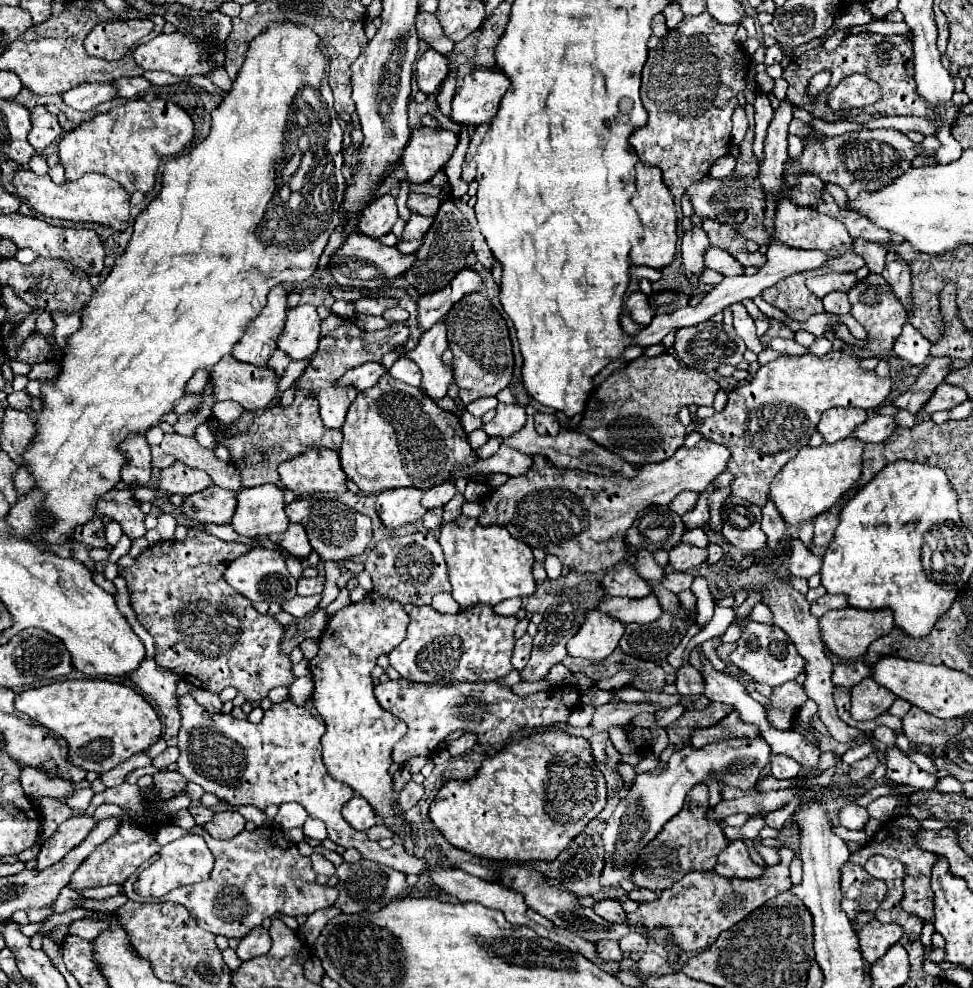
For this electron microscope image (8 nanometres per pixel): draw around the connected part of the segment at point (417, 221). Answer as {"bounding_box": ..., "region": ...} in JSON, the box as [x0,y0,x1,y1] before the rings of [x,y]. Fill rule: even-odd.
{"bounding_box":[402,213,432,241],"region":[[[412,213],[404,231],[402,231],[402,241],[412,241],[412,239],[422,239],[426,235],[426,231],[430,229],[432,219],[430,217],[422,217],[418,213]]]}

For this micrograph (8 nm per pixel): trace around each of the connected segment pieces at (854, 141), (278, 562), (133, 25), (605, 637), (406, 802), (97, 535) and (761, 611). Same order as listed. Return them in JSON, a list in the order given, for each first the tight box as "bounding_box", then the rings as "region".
[{"bounding_box":[788,129,922,197],"region":[[[864,129],[844,133],[840,137],[828,137],[824,141],[812,141],[810,137],[802,141],[806,143],[804,153],[798,159],[788,161],[820,177],[822,181],[840,185],[850,197],[858,197],[862,189],[878,189],[878,185],[886,185],[886,181],[892,181],[898,177],[898,173],[906,173],[906,169],[912,165],[912,159],[922,153],[920,145],[912,143],[904,133],[894,129]]]},{"bounding_box":[224,547,296,603],"region":[[[252,547],[246,555],[236,557],[230,561],[224,579],[246,599],[250,601],[270,601],[270,603],[282,603],[286,599],[292,599],[296,595],[296,579],[288,573],[284,557],[278,551]]]},{"bounding_box":[84,18,153,61],"region":[[[148,18],[134,19],[130,23],[126,23],[126,20],[114,20],[104,21],[104,23],[98,23],[86,37],[84,45],[86,45],[86,51],[94,57],[102,57],[102,59],[108,59],[108,61],[114,61],[114,59],[122,59],[142,37],[146,37],[153,29],[153,23]]]},{"bounding_box":[566,611,624,659],"region":[[[590,611],[578,633],[568,641],[566,651],[570,657],[604,659],[618,647],[622,635],[624,625],[620,621],[598,611]]]},{"bounding_box":[398,781,424,811],"region":[[[410,781],[410,783],[398,793],[398,807],[400,807],[402,811],[410,809],[410,807],[414,807],[414,805],[422,799],[422,795],[424,795],[424,787],[418,785],[418,783],[414,783],[414,781]]]},{"bounding_box":[74,517,106,547],"region":[[[92,517],[84,525],[78,525],[74,529],[74,539],[80,543],[86,543],[90,547],[106,547],[106,537],[104,537],[104,523],[98,517]]]},{"bounding_box":[750,602,773,625],"region":[[[758,602],[752,609],[750,620],[754,620],[760,623],[765,623],[768,625],[773,624],[773,615],[768,606],[764,605],[762,602]]]}]

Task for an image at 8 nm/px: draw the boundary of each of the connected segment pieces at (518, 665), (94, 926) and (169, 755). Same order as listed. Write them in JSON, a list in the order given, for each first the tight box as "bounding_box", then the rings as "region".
[{"bounding_box":[510,633,532,671],"region":[[[526,633],[516,641],[516,647],[514,647],[514,653],[512,653],[512,659],[510,659],[514,669],[518,669],[518,671],[524,669],[528,657],[530,657],[530,649],[532,649],[532,637]]]},{"bounding_box":[69,919,108,939],"region":[[[80,919],[69,925],[69,934],[77,935],[84,939],[95,939],[108,925],[102,921]]]},{"bounding_box":[152,747,178,771],"region":[[[168,747],[168,749],[162,751],[158,757],[152,759],[152,765],[162,771],[162,769],[166,769],[170,763],[176,763],[176,759],[178,759],[178,747]]]}]

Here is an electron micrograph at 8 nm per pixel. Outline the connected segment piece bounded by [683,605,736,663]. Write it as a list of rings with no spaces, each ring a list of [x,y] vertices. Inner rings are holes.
[[[716,605],[716,607],[714,607],[714,617],[712,617],[712,621],[689,642],[688,648],[683,655],[683,662],[689,662],[690,653],[696,646],[702,645],[704,641],[708,641],[708,639],[712,639],[712,637],[724,635],[726,629],[728,629],[728,625],[734,621],[734,617],[736,617],[734,609],[724,609],[724,607],[718,607],[718,605]]]

